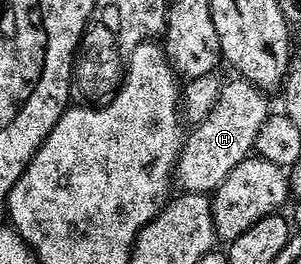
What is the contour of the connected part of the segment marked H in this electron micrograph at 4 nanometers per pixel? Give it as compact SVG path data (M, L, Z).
M240 76L234 77L234 79L234 82L226 81L222 85L219 96L213 107L207 112L207 116L198 126L194 126L188 131L187 137L181 143L181 154L177 158L175 167L175 182L176 185L181 185L182 191L191 194L209 194L216 190L217 185L227 176L227 172L231 172L231 168L235 168L235 164L250 157L255 144L255 136L259 132L259 124L263 124L263 120L268 118L271 113L269 102L265 99L268 97L260 88L246 82Z

